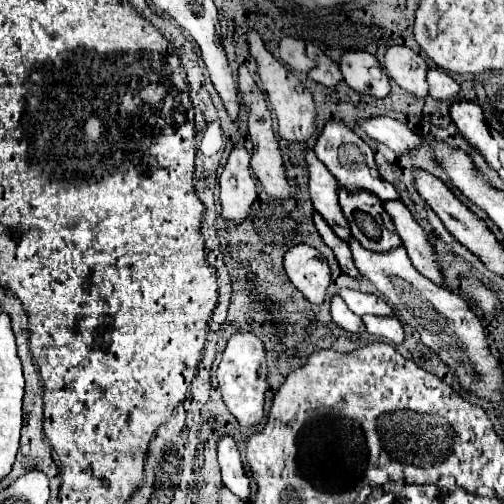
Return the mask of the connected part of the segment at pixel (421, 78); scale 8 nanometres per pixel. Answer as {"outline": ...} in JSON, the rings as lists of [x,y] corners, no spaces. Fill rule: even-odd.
{"outline":[[[389,46],[385,52],[385,70],[391,80],[395,80],[403,90],[415,94],[417,98],[427,96],[427,64],[407,46]]]}

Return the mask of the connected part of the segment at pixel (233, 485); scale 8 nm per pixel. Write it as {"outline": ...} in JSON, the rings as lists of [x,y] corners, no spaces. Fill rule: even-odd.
{"outline":[[[223,434],[217,442],[217,460],[223,476],[223,484],[241,500],[249,498],[249,478],[245,476],[239,450],[229,434]]]}

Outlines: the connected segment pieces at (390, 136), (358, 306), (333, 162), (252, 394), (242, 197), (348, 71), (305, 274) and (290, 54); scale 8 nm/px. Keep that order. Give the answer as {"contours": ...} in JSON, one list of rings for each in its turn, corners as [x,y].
{"contours":[[[[377,116],[377,118],[369,118],[369,120],[359,120],[355,124],[355,132],[359,132],[359,134],[363,132],[371,140],[387,144],[389,148],[393,148],[395,152],[401,152],[401,154],[407,154],[411,148],[421,144],[417,132],[409,130],[399,120],[385,118],[385,116]]],[[[341,288],[339,296],[345,300],[349,310],[355,312],[357,316],[363,316],[363,314],[391,316],[393,314],[393,310],[387,306],[387,302],[379,296],[375,296],[375,294],[363,294],[363,292],[357,292],[357,290]]],[[[343,120],[325,122],[321,134],[315,140],[313,152],[327,166],[327,170],[339,180],[339,184],[343,188],[347,188],[347,190],[369,190],[375,196],[379,196],[381,200],[397,200],[399,198],[397,190],[379,176],[379,170],[377,170],[375,160],[373,160],[373,150],[351,128],[347,128],[347,124]]],[[[235,332],[229,338],[227,348],[223,352],[221,364],[217,368],[217,380],[229,412],[237,418],[241,426],[257,426],[263,418],[263,402],[267,390],[265,374],[267,374],[267,366],[265,366],[263,342],[253,332]]],[[[239,142],[235,144],[233,152],[229,154],[229,160],[223,168],[223,174],[219,178],[221,186],[221,214],[223,218],[229,218],[233,222],[243,222],[251,204],[257,198],[255,182],[251,178],[251,166],[249,166],[249,150]]],[[[363,50],[345,52],[341,56],[341,72],[343,80],[357,92],[365,92],[377,98],[389,94],[389,78],[383,72],[379,60]]],[[[295,244],[283,254],[283,268],[293,286],[313,304],[321,304],[329,286],[329,266],[325,256],[307,246]]],[[[281,38],[279,42],[279,58],[293,70],[307,72],[309,68],[315,66],[305,54],[305,42],[299,38]]]]}

